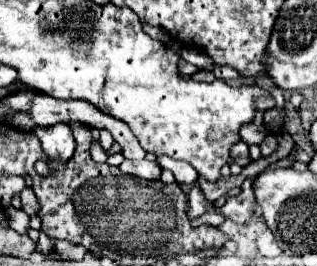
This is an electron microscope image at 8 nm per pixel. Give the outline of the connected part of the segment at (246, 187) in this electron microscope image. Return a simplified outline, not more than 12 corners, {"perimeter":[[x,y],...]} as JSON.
{"perimeter":[[246,178],[240,196],[228,198],[214,212],[236,224],[258,214],[252,194],[254,178]]}

